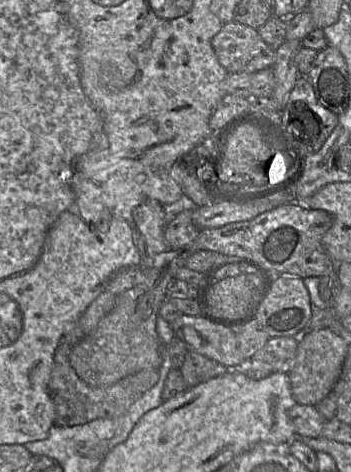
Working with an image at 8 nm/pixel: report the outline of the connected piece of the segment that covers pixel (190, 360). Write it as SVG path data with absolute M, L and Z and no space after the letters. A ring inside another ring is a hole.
M189 350L181 367L187 389L218 377L229 369L195 351Z

